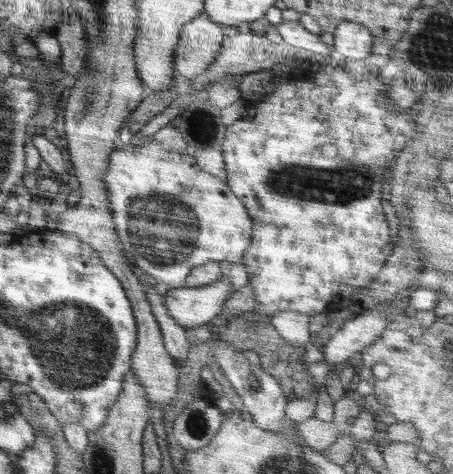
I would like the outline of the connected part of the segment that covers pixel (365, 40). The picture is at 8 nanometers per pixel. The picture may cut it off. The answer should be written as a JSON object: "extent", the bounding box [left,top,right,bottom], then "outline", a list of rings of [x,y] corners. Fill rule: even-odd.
{"extent":[334,21,373,60],"outline":[[[343,21],[334,32],[334,55],[338,60],[365,59],[373,47],[373,33],[355,21]]]}

